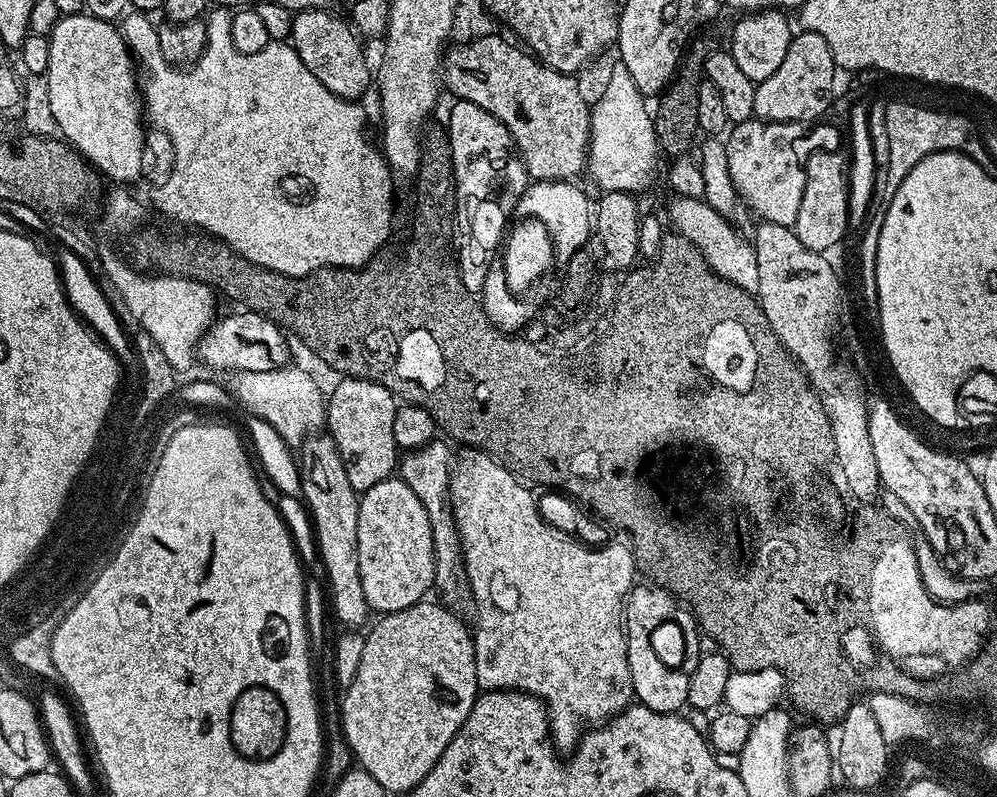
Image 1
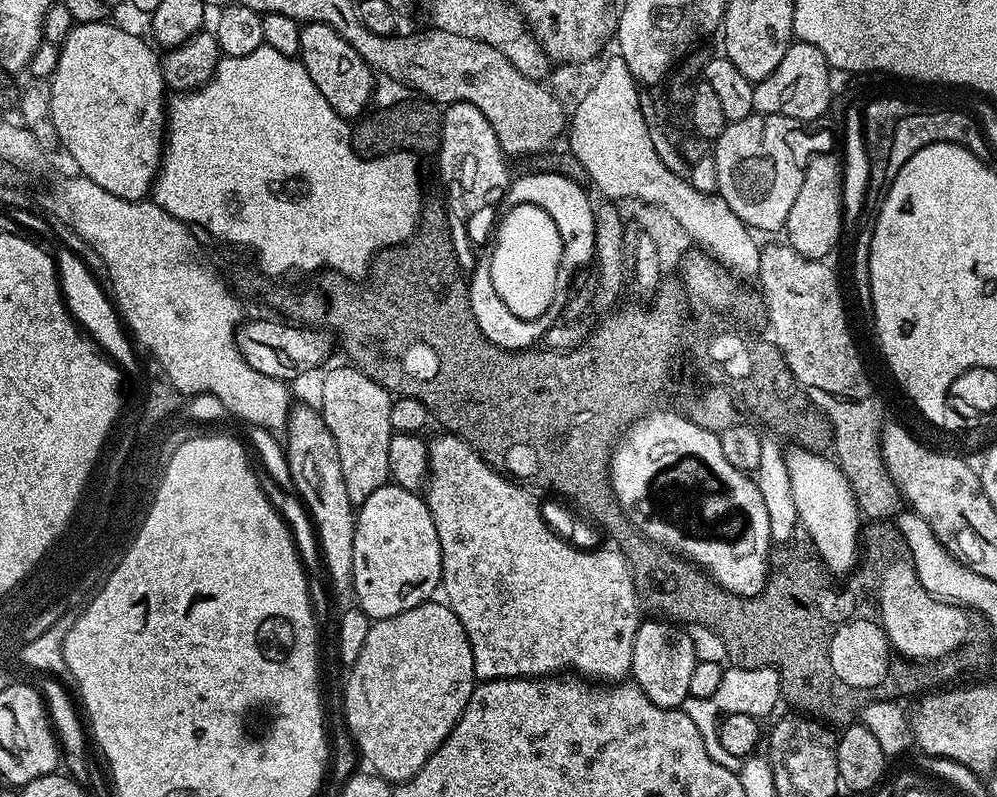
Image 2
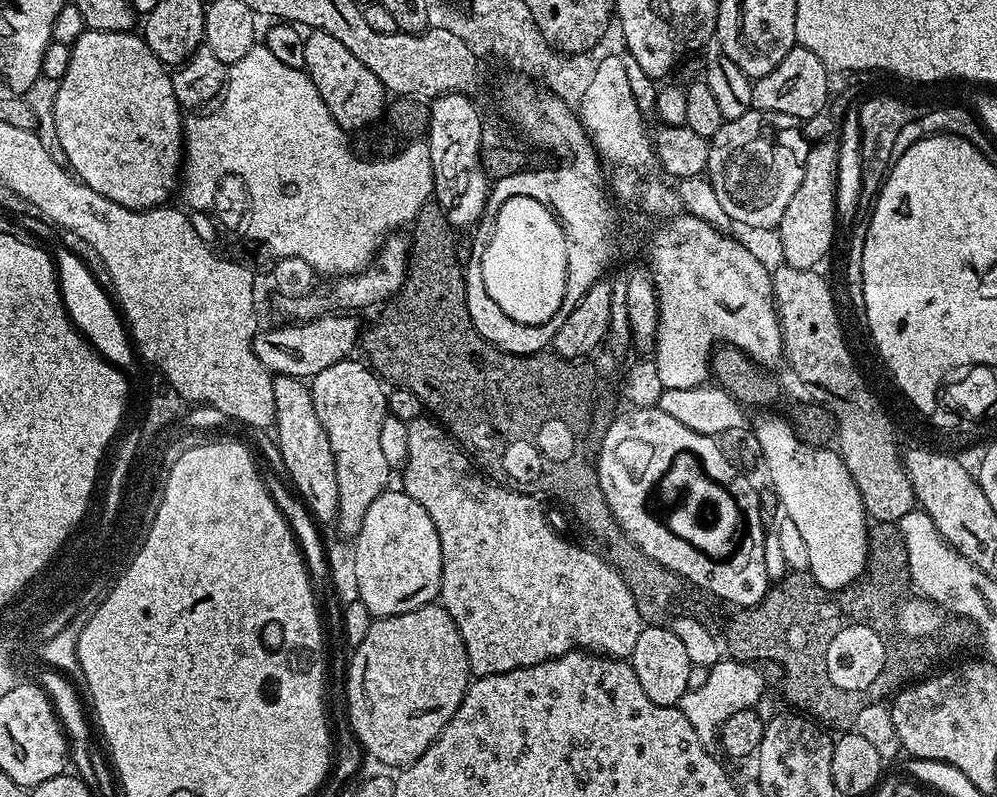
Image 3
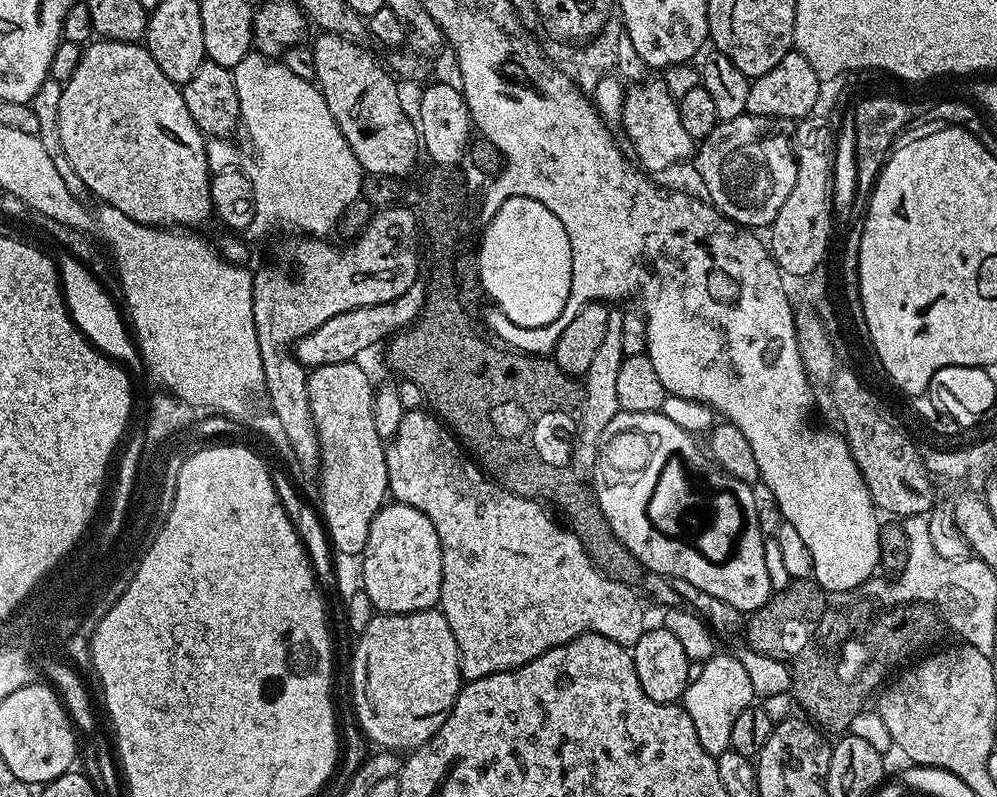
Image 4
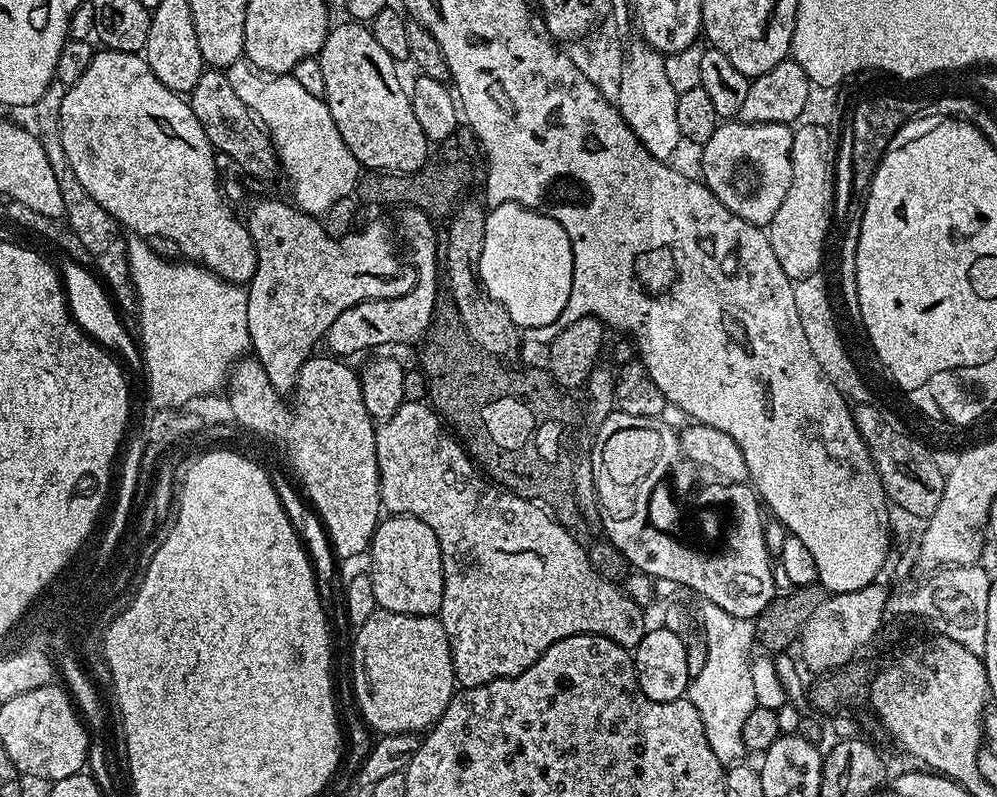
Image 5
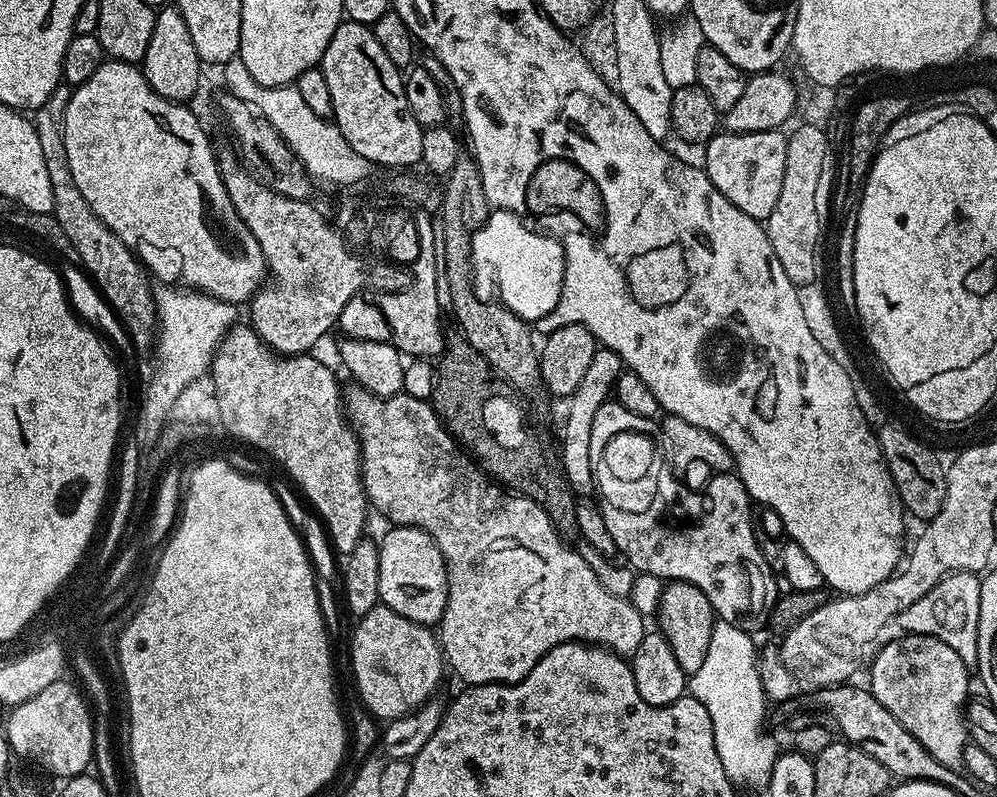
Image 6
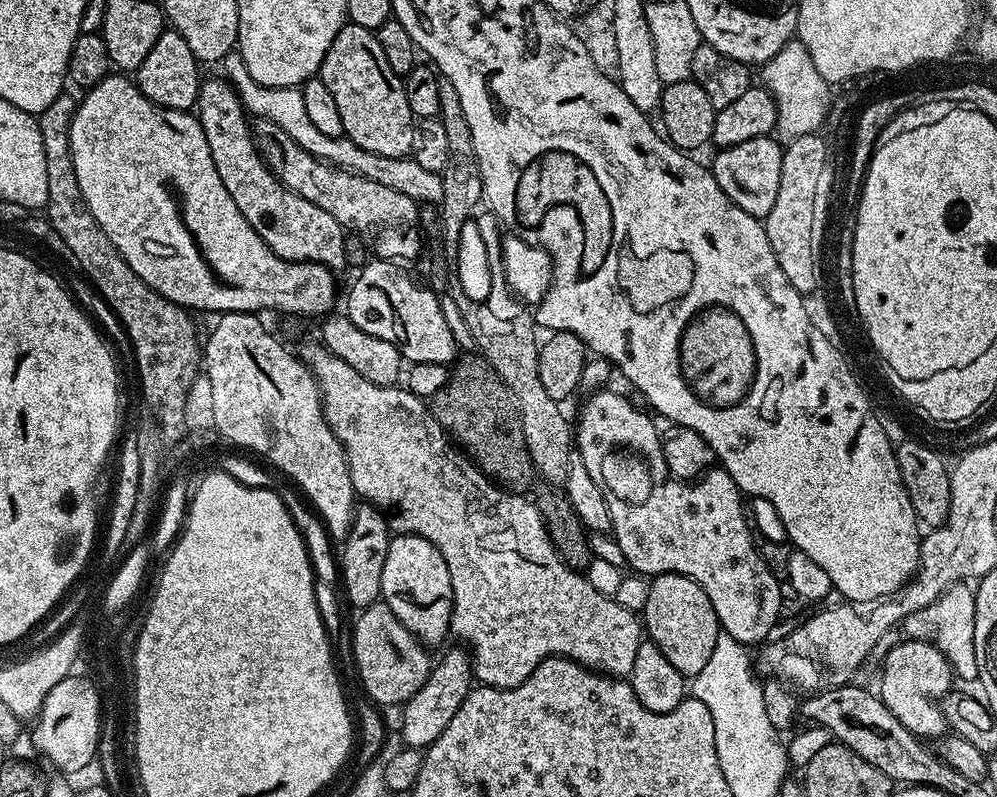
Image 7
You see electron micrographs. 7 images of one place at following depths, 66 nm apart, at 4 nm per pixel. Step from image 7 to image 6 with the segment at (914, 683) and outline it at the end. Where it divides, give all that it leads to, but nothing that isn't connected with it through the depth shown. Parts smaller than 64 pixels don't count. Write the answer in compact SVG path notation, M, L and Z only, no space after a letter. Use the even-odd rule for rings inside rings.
M932 635L898 636L898 639L886 643L874 658L870 668L869 691L876 700L894 715L896 720L930 752L936 760L944 765L959 767L963 763L964 749L967 747L967 725L964 717L970 693L970 669L962 658L941 639Z

